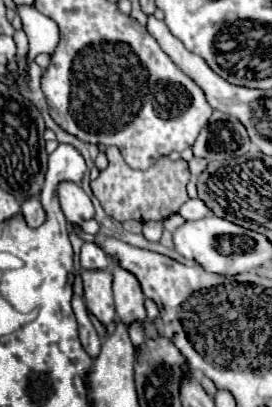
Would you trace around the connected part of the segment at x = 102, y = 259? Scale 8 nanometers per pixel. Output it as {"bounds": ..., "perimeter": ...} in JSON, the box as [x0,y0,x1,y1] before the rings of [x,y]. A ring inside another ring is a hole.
{"bounds":[81,243,109,269],"perimeter":[[[83,243],[81,265],[83,265],[83,269],[107,269],[109,257],[97,243]]]}

